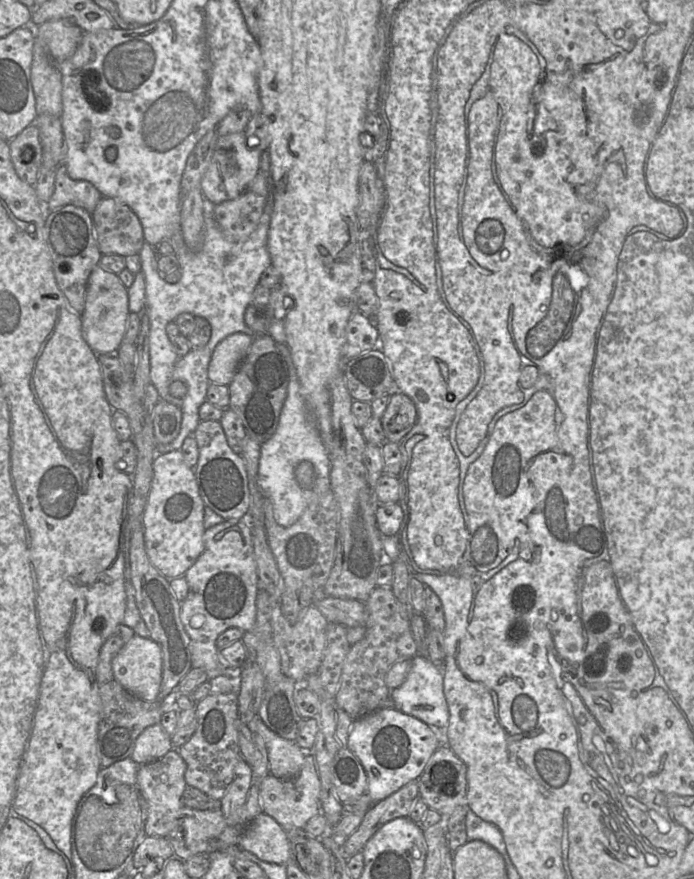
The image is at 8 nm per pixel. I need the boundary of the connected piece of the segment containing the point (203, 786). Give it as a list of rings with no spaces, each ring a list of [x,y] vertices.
[[[237,693],[209,694],[196,703],[194,711],[196,730],[189,741],[176,749],[187,766],[185,782],[220,801],[228,791],[240,759]]]

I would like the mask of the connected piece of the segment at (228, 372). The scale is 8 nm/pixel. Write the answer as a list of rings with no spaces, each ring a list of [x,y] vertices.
[[[240,332],[233,333],[218,343],[208,366],[209,380],[228,386],[252,342],[253,337]]]

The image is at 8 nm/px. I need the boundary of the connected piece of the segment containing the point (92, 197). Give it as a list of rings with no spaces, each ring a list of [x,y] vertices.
[[[62,163],[56,169],[53,195],[45,206],[47,210],[75,205],[91,213],[103,197],[90,182],[71,179]]]

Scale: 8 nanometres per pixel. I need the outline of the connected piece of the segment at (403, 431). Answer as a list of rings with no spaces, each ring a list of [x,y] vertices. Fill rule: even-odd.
[[[395,390],[390,394],[381,422],[386,442],[398,443],[414,426],[417,409],[411,398],[401,391]]]

